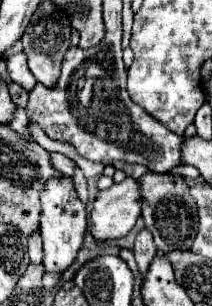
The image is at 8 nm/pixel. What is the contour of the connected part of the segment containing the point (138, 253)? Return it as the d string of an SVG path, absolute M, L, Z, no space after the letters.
M144 228L138 236L136 236L136 244L134 244L134 258L136 258L136 264L138 264L138 270L140 270L140 276L142 280L146 278L146 272L152 264L152 260L156 258L158 250L152 242L152 234Z

